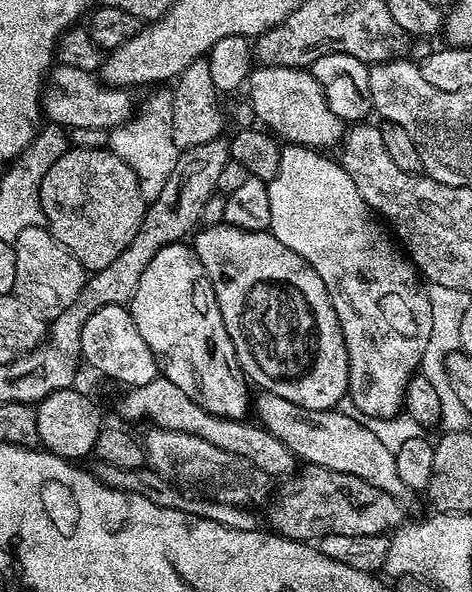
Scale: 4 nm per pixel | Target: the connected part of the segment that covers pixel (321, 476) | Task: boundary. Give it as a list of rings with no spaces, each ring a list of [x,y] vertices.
[[[303,467],[303,472],[295,475],[290,484],[269,505],[270,524],[277,535],[285,536],[287,540],[314,542],[328,534],[344,534],[345,536],[381,536],[389,533],[403,524],[407,519],[403,501],[397,500],[392,494],[364,482],[364,478],[356,478],[352,474],[340,474],[327,468]]]

